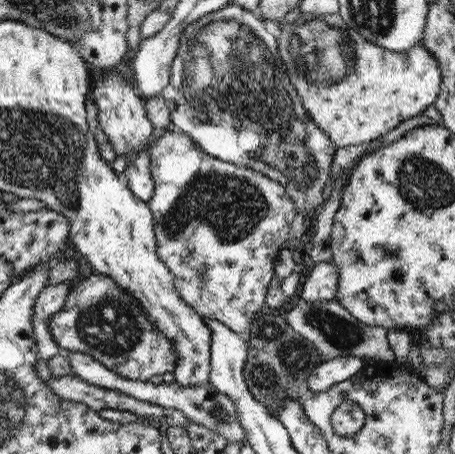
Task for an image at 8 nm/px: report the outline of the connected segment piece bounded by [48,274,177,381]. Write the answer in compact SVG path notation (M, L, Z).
M94 274L78 279L69 291L62 310L49 318L48 329L62 353L67 351L87 354L129 379L150 381L150 378L175 370L177 356L172 341L168 341L168 337L164 337L160 329L156 329L156 324L147 319L147 312L143 312L137 300L110 276Z

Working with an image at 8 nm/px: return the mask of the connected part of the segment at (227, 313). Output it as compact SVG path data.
M169 127L162 130L160 138L152 144L152 148L148 149L148 154L151 156L151 175L155 182L154 195L147 205L152 210L152 215L155 216L155 237L157 241L157 252L160 260L168 265L172 275L175 277L175 287L180 292L181 296L187 303L195 309L201 317L210 317L219 320L222 324L242 336L247 343L250 343L250 327L255 318L256 313L260 308L265 306L265 298L268 286L272 282L272 274L274 274L274 256L280 252L282 244L288 240L288 226L293 222L296 216L296 208L292 197L286 194L284 186L278 181L272 180L268 175L260 174L251 168L244 165L234 164L226 160L220 160L214 156L210 156L204 152L189 137L183 132L179 132Z

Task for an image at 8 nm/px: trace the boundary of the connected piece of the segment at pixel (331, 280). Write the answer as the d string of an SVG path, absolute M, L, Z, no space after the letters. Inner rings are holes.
M334 261L312 267L311 276L302 284L300 296L308 302L335 300L338 286L338 267Z

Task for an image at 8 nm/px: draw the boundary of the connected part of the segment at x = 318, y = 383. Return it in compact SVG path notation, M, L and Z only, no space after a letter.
M335 356L325 360L308 377L309 391L324 392L331 386L348 380L363 366L365 366L364 359L357 356Z

